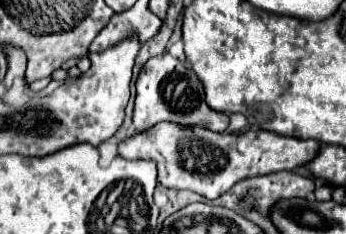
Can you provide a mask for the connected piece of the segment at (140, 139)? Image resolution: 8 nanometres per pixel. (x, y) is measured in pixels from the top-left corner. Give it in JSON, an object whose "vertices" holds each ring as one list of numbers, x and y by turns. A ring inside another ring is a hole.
{"vertices":[[156,123,154,127,136,133,118,143,118,155,124,159,154,159,158,163,158,181,168,189,188,189,206,199,218,199,240,179,266,175,274,171,294,171,310,163,320,149,314,139,302,141,270,133,264,129,248,129,246,133,210,133,178,123]]}

